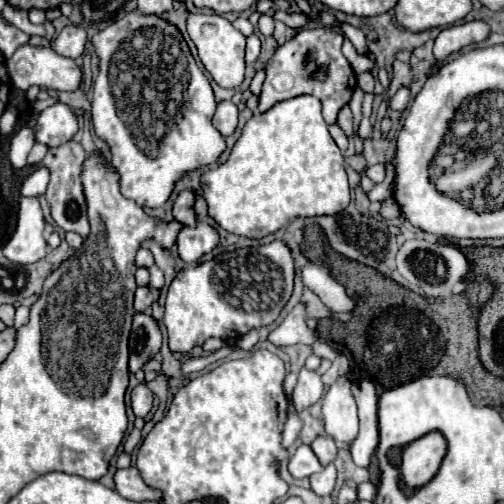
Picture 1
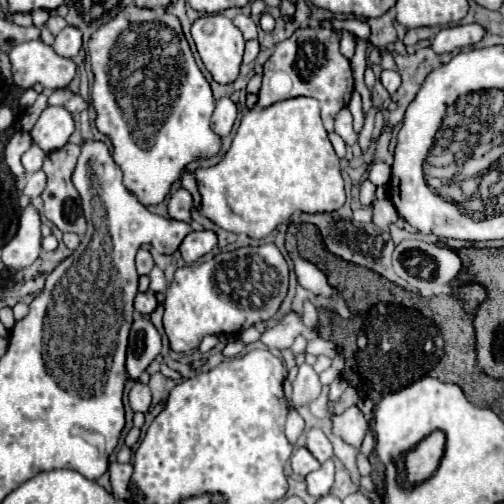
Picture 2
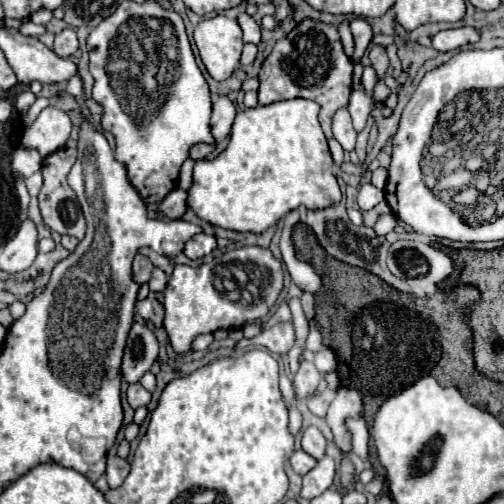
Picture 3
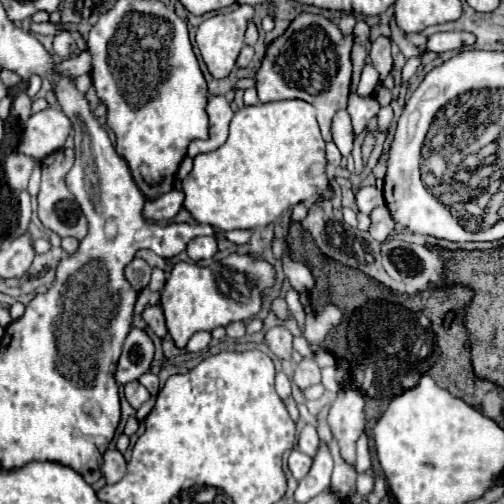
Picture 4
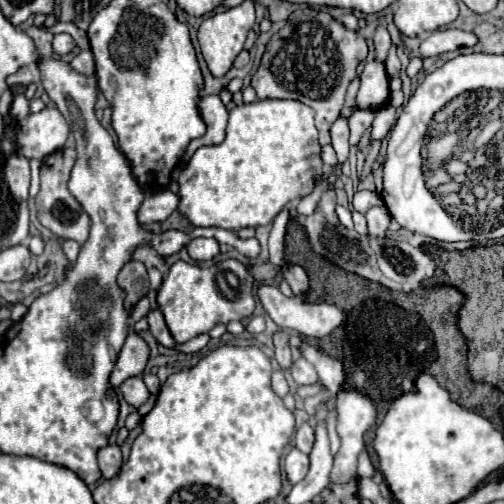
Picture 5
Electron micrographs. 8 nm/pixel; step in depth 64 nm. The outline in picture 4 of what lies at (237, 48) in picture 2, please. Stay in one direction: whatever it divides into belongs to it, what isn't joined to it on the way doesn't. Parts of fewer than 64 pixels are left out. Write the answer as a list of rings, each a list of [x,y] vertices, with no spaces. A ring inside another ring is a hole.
[[[248,4],[240,5],[236,10],[228,12],[228,14],[216,14],[212,18],[206,18],[196,32],[196,44],[200,48],[202,60],[206,62],[210,74],[214,78],[226,78],[230,74],[230,70],[236,64],[236,58],[244,46],[244,32],[248,22],[254,18],[254,8]]]

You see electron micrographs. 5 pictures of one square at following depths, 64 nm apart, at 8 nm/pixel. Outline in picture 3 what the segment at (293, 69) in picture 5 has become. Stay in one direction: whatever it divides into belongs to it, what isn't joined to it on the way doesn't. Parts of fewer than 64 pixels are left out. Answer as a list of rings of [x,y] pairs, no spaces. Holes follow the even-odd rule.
[[[302,20],[292,28],[290,34],[274,44],[260,68],[258,80],[260,104],[272,104],[290,98],[306,98],[320,104],[324,134],[326,138],[332,138],[332,116],[338,108],[348,106],[352,92],[352,60],[344,52],[336,26],[324,24],[320,20]]]

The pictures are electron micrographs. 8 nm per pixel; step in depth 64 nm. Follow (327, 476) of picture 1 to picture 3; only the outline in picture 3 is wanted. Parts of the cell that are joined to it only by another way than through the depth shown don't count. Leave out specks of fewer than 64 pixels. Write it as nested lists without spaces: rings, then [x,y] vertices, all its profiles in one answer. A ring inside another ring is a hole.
[[[330,456],[320,458],[318,464],[302,478],[300,496],[306,500],[320,496],[324,490],[328,490],[332,486],[334,474],[336,474],[336,462]]]

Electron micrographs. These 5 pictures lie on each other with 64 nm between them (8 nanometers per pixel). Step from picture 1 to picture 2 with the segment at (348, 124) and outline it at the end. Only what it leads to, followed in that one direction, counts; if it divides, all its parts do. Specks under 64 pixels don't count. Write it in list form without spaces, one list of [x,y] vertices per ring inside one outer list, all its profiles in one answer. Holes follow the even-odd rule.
[[[342,108],[338,114],[336,114],[336,120],[334,120],[334,130],[336,134],[346,142],[346,146],[352,146],[358,138],[358,134],[352,130],[352,114],[348,108]]]

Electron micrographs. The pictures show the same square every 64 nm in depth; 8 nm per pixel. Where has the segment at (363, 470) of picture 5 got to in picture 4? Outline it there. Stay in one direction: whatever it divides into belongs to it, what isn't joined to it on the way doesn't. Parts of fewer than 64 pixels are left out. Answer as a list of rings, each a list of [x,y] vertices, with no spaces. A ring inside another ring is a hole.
[[[362,434],[358,440],[358,460],[356,460],[356,472],[368,472],[370,470],[370,454],[368,454],[368,440]]]

